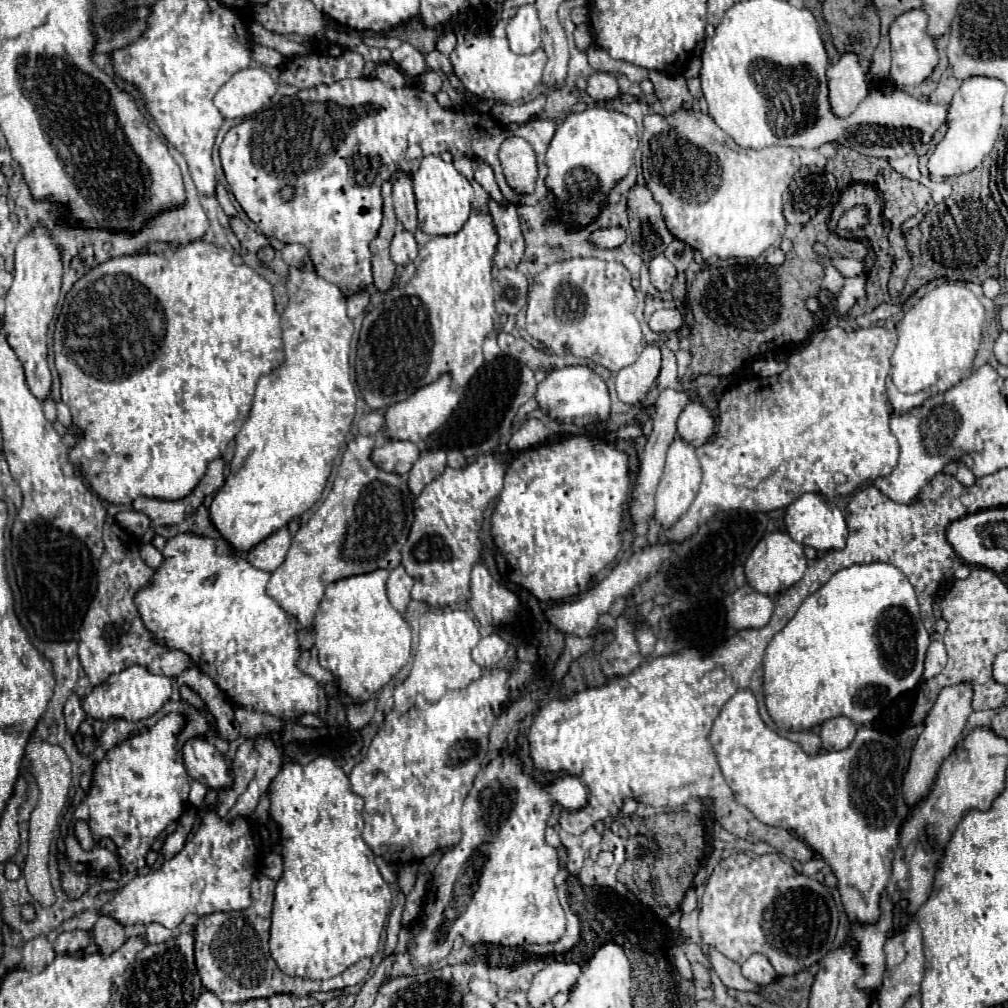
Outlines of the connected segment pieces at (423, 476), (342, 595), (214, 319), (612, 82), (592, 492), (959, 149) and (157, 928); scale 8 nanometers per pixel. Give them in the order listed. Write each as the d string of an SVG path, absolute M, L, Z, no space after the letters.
M443 450L423 452L421 458L409 470L409 490L415 496L419 496L421 490L445 470L445 466L447 466L447 456Z
M375 570L329 584L315 616L313 630L319 664L335 676L339 692L355 704L367 702L411 656L411 628L387 600L387 576L387 570Z
M205 240L191 242L181 250L169 254L137 254L133 258L113 258L113 262L103 262L93 268L81 282L75 282L73 290L65 296L61 314L55 324L55 366L61 378L61 398L73 414L73 424L79 426L85 434L71 450L69 458L75 464L81 464L87 482L97 492L101 500L111 504L129 506L137 496L161 498L161 500L181 500L185 498L197 482L203 478L211 460L221 458L223 448L237 436L241 430L253 402L255 384L261 376L269 374L283 364L283 344L281 344L281 324L279 314L275 312L273 286L261 278L247 264L235 266L231 252L209 244Z
M599 72L599 74L593 74L589 80L587 80L587 88L585 92L591 96L591 98L597 98L597 100L611 100L619 94L617 90L617 80L611 76L611 74L605 74L605 72Z
M571 436L557 444L537 446L535 452L521 452L505 474L499 504L491 516L493 538L499 546L499 572L539 600L563 600L583 592L589 580L615 560L621 550L619 524L629 496L627 454L598 436Z
M973 76L961 84L959 92L953 96L953 102L949 106L949 116L947 116L949 130L927 162L931 176L947 178L947 176L967 174L983 162L983 158L993 150L993 144L999 136L1003 118L1001 112L1003 98L1005 98L1005 84L1001 80Z
M149 924L147 926L147 942L149 944L159 944L159 942L167 942L173 936L173 932L161 924Z

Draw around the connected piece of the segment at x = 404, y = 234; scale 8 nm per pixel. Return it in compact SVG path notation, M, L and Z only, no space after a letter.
M397 230L391 240L391 260L395 264L409 264L413 258L417 258L417 242L415 236L407 230Z

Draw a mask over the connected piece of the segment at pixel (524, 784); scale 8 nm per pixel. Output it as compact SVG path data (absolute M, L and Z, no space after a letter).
M501 752L479 770L461 810L461 830L465 838L461 838L461 844L451 852L443 854L432 874L434 887L424 901L425 920L413 938L413 948L409 948L413 966L427 966L443 960L451 952L457 934L461 934L465 942L493 942L511 948L523 944L549 944L563 938L567 920L553 884L559 872L559 858L557 850L545 842L545 826L555 804L565 810L579 810L587 804L587 790L579 778L559 776L553 784L537 784L523 772L523 762L517 754L503 758Z

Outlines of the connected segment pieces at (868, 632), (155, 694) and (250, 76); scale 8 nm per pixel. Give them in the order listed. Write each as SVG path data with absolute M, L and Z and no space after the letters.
M885 562L843 568L817 592L809 594L787 626L771 638L763 656L767 712L779 730L795 732L811 730L835 716L847 716L855 724L873 722L891 700L919 684L929 642L929 634L919 616L915 590L901 570Z
M133 664L117 674L111 674L101 686L95 686L89 696L83 698L83 710L93 718L123 718L123 720L143 720L153 716L169 698L171 698L173 682L167 676L151 674L145 666Z
M253 66L235 72L219 88L213 102L223 118L245 118L269 104L275 90L277 82L273 82L263 68Z

